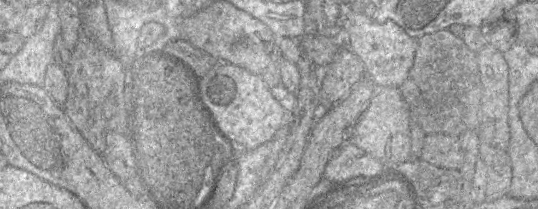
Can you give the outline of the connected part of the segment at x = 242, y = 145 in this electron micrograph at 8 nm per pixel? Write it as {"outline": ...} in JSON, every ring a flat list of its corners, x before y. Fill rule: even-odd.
{"outline":[[222,63,209,71,201,78,199,95,219,132,239,149,252,150,272,140,285,122,288,122,288,113,274,98,264,80,237,65]]}

